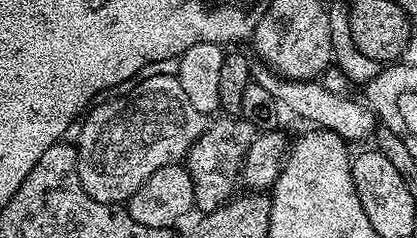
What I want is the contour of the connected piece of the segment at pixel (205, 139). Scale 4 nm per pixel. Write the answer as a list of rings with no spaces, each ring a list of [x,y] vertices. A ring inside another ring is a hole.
[[[220,117],[212,122],[205,126],[204,135],[198,137],[186,156],[186,166],[196,189],[195,210],[200,213],[217,211],[222,204],[229,202],[233,194],[232,182],[241,174],[246,153],[258,134],[254,124],[243,117],[236,117],[231,121]]]

